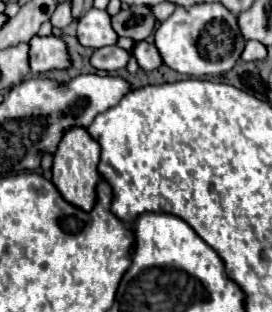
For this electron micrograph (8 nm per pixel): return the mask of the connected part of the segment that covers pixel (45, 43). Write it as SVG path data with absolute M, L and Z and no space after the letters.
M32 36L30 44L30 70L32 74L42 74L52 68L68 68L66 44L56 36Z

